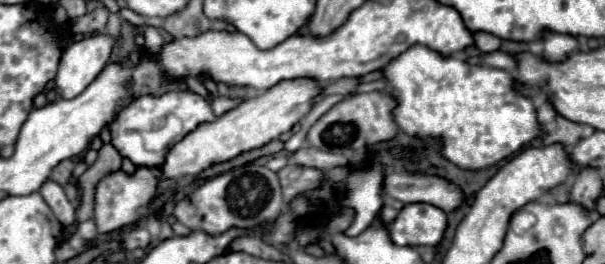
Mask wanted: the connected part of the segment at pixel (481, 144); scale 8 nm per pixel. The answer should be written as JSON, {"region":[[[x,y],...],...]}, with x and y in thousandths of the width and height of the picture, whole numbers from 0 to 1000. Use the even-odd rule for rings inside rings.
{"region":[[[679,174],[633,258],[656,379],[653,462],[689,523],[729,523],[729,591],[765,644],[798,644],[855,583],[891,508],[878,364],[851,333],[845,273],[779,250],[759,212],[732,220],[702,174]]]}

